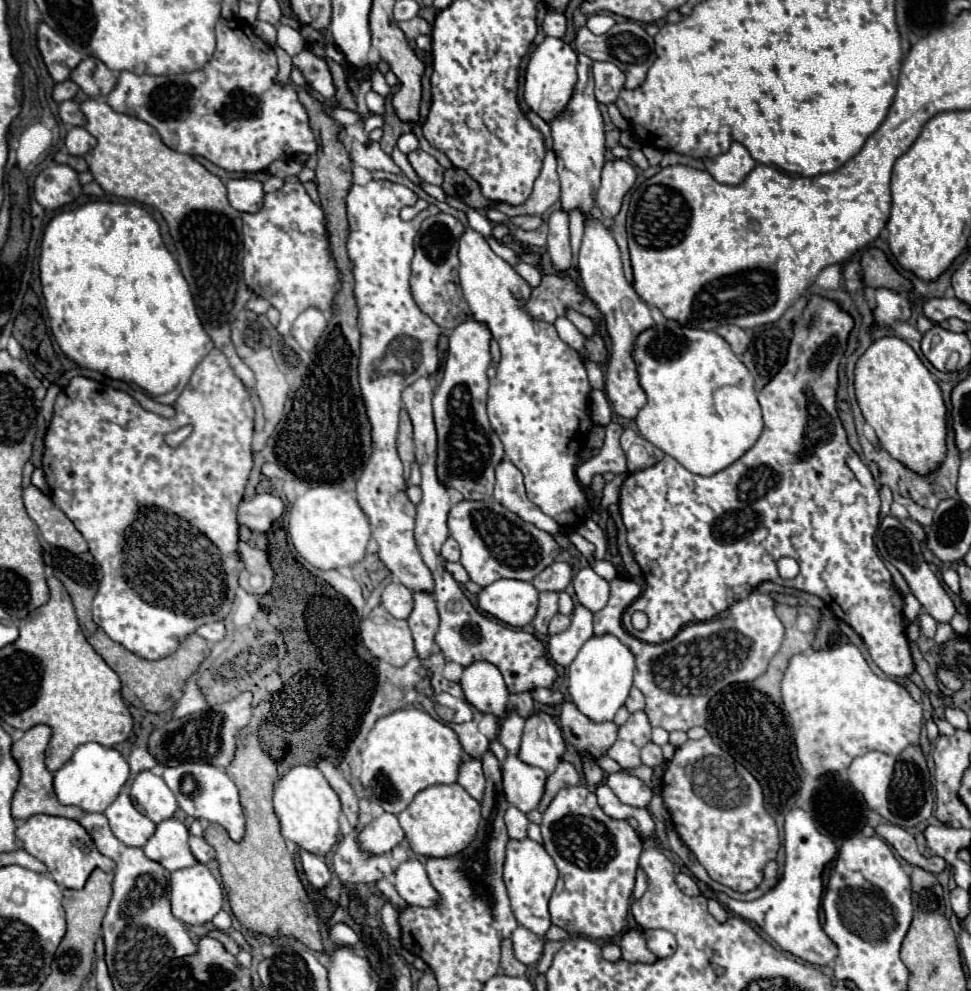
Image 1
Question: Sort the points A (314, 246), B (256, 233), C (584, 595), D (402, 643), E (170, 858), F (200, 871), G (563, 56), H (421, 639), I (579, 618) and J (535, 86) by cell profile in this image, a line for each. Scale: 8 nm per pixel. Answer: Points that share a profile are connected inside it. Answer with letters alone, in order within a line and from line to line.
A B
C
D
E
F
G J
H
I

